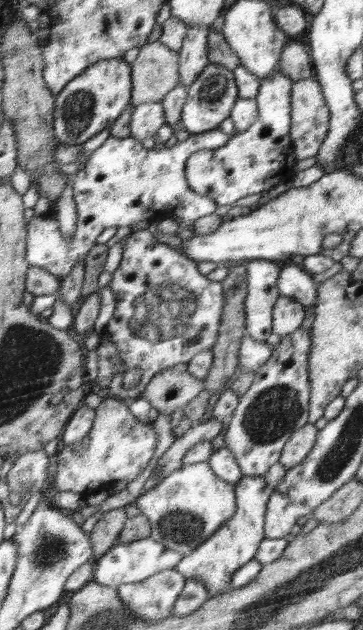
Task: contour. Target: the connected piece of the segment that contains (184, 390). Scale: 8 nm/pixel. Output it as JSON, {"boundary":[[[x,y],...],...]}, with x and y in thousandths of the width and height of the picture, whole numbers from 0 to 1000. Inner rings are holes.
{"boundary":[[[490,578],[435,590],[391,629],[430,648],[441,660],[468,660],[562,619],[562,603],[534,598],[521,590],[518,578]]]}

